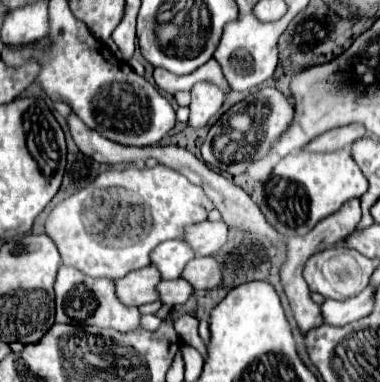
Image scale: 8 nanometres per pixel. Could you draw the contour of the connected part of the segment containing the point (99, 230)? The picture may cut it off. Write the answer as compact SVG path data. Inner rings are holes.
M167 165L109 169L87 183L85 189L61 201L47 217L45 233L57 243L65 265L89 277L121 279L127 273L147 267L151 251L167 241L179 239L185 227L201 223L213 209L213 201L199 185L169 169Z

